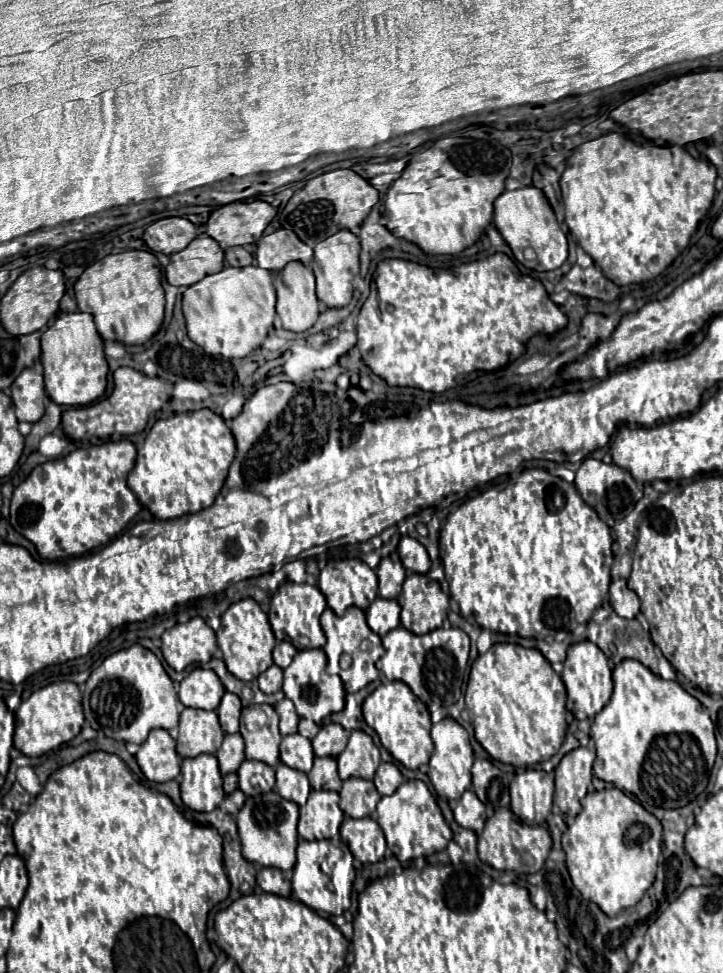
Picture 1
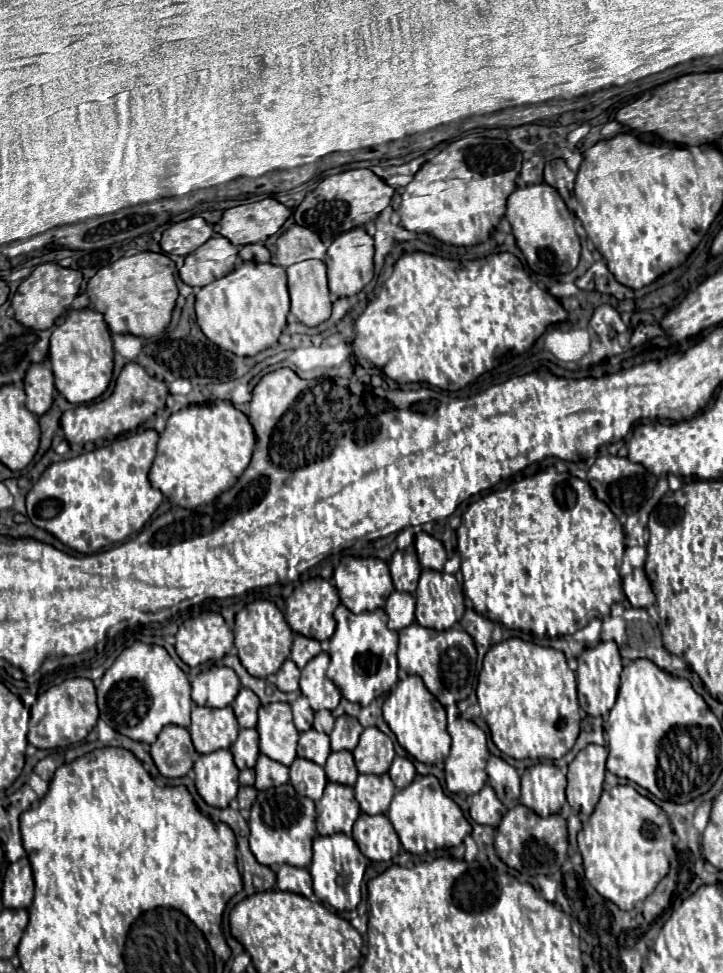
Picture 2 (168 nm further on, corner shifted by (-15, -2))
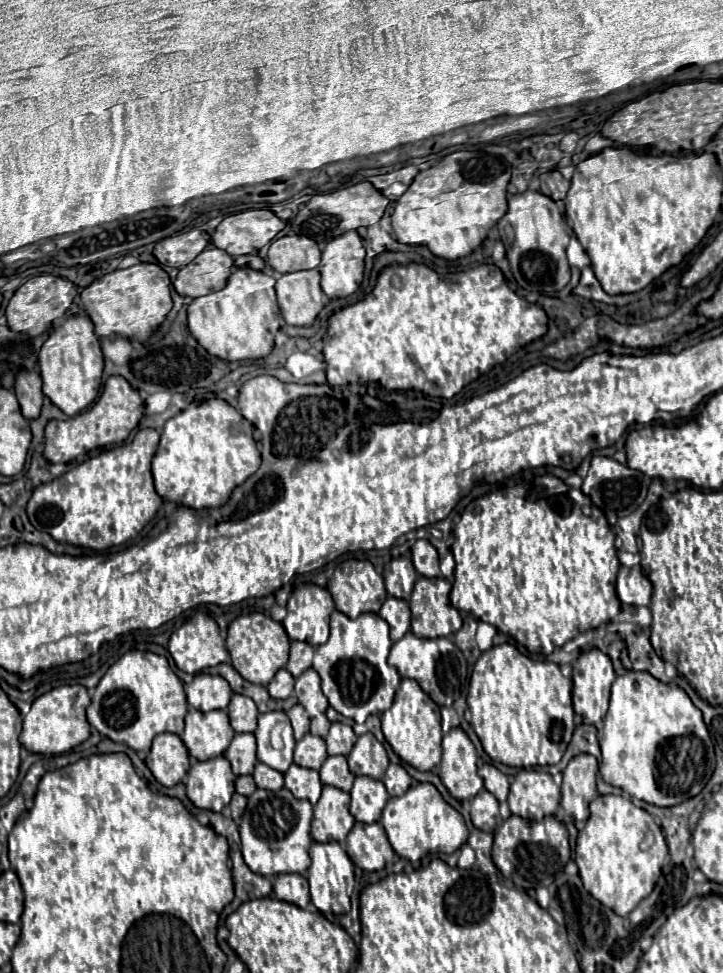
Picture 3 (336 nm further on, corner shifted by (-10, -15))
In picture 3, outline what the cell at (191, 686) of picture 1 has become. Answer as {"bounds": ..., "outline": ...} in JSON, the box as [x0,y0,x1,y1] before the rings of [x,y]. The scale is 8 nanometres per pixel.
{"bounds":[185,673,233,713],"outline":[[[207,673],[195,675],[195,679],[189,685],[185,685],[185,693],[187,693],[187,703],[203,713],[227,709],[233,695],[229,683],[223,677]]]}

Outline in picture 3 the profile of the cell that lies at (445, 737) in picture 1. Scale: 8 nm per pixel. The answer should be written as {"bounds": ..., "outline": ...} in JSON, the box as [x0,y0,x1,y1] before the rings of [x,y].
{"bounds":[439,729,483,799],"outline":[[[451,729],[443,735],[443,761],[439,779],[453,799],[473,799],[483,789],[483,779],[477,775],[477,751],[463,729]]]}

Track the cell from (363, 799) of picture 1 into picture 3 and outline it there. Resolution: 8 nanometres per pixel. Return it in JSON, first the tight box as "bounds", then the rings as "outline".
{"bounds":[351,777,389,823],"outline":[[[357,777],[351,789],[351,815],[361,823],[381,821],[389,793],[381,781]]]}

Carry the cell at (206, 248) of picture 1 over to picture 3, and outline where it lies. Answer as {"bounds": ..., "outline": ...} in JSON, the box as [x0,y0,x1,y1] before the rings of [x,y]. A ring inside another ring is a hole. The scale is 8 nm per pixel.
{"bounds":[173,249,233,297],"outline":[[[205,249],[185,265],[173,287],[183,297],[203,297],[225,287],[233,267],[233,257],[221,249]],[[219,255],[219,257],[217,257]]]}

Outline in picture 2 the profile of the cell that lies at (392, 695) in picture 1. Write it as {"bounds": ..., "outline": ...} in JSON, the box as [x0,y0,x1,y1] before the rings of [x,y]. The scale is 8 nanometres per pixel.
{"bounds":[384,676,450,764],"outline":[[[406,676],[402,678],[396,688],[388,694],[384,702],[384,720],[390,730],[396,734],[398,744],[414,756],[418,762],[436,764],[446,760],[450,754],[450,736],[447,732],[447,717],[444,706],[428,692],[420,676]]]}

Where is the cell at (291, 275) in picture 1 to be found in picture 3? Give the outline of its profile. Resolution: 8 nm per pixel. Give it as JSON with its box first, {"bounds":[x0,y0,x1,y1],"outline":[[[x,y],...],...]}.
{"bounds":[277,269,325,327],"outline":[[[317,269],[295,271],[277,279],[277,301],[287,325],[311,327],[315,323],[325,305],[319,281],[321,273]]]}

